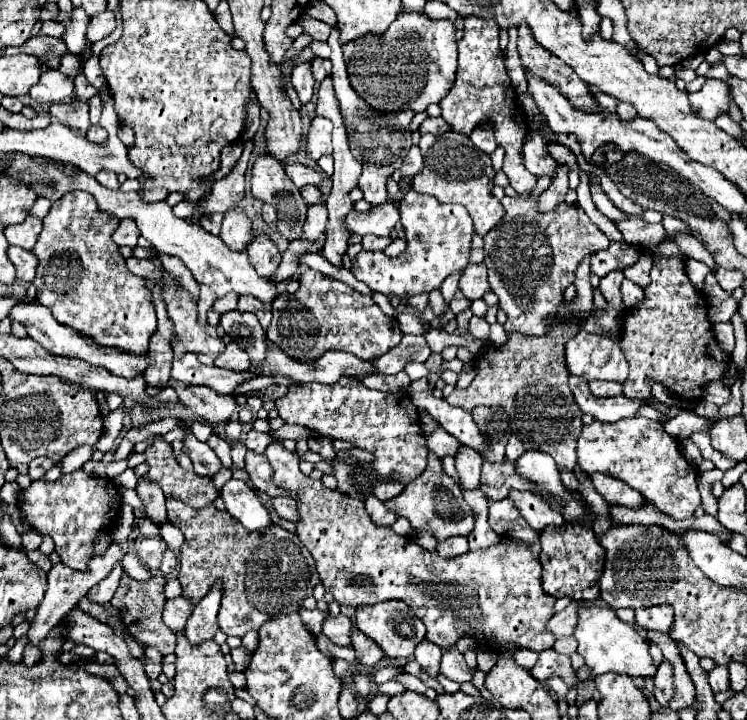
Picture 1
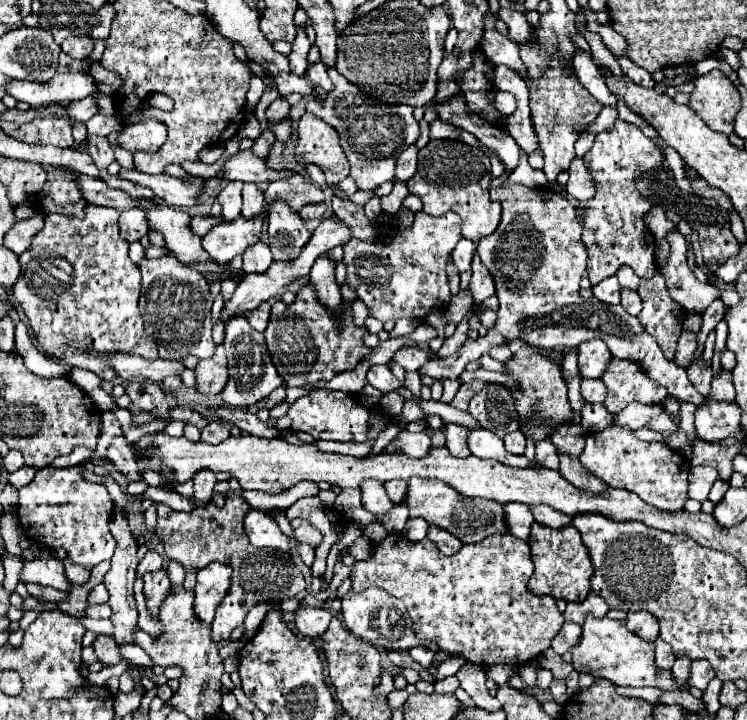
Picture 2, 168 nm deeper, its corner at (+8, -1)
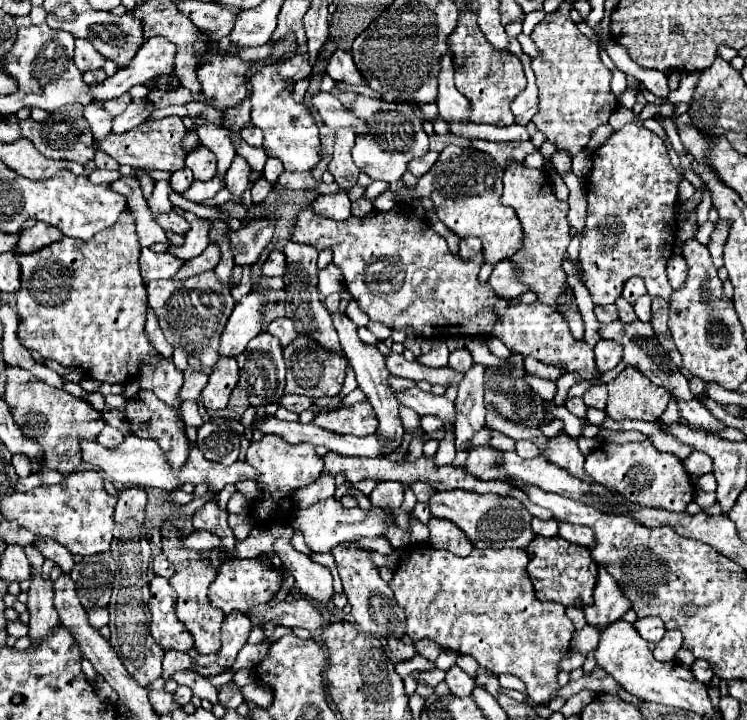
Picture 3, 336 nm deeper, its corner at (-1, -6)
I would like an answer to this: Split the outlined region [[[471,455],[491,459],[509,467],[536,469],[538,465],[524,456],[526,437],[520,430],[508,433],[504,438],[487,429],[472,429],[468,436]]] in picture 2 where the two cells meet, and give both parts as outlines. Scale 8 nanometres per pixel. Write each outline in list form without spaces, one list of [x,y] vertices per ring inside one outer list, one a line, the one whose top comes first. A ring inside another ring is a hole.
[[[487,429],[470,430],[468,445],[471,455],[478,456],[481,459],[491,459],[492,461],[501,462],[505,466],[521,469],[538,468],[536,462],[530,461],[524,455],[515,455],[508,452],[504,440],[494,431]]]
[[[520,430],[508,433],[502,440],[504,440],[504,445],[508,452],[515,455],[524,455],[524,451],[526,450],[526,437]]]

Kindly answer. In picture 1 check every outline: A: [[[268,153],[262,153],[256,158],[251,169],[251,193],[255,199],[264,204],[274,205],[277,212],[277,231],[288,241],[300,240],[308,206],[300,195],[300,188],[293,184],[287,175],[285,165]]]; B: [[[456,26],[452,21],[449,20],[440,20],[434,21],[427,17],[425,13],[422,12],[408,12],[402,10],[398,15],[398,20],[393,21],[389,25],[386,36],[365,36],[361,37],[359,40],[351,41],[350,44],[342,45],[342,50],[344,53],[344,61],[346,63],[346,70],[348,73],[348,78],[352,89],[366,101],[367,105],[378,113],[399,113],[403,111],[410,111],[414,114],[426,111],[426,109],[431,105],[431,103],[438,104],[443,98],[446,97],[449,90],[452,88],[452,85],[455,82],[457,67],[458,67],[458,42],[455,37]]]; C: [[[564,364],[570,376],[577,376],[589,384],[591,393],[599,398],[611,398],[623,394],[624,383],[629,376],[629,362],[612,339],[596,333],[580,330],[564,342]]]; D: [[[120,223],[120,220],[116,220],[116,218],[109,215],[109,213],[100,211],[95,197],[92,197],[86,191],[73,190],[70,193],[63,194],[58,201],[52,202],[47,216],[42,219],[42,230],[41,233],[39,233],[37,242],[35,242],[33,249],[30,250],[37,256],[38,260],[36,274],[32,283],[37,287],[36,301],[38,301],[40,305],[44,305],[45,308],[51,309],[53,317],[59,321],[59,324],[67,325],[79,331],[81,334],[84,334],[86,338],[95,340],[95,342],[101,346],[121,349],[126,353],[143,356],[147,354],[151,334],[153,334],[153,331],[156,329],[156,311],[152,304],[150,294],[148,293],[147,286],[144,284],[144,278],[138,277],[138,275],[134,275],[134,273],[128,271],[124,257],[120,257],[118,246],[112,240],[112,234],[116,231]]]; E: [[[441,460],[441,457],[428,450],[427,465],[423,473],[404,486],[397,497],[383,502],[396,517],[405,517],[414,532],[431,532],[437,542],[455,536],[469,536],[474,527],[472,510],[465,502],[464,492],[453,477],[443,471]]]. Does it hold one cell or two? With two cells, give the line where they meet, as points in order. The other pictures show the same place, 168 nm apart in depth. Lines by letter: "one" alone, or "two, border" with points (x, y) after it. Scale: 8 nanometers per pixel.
A: one
B: one
C: two, border (588, 382), (600, 379), (614, 380), (621, 383)
D: one
E: one

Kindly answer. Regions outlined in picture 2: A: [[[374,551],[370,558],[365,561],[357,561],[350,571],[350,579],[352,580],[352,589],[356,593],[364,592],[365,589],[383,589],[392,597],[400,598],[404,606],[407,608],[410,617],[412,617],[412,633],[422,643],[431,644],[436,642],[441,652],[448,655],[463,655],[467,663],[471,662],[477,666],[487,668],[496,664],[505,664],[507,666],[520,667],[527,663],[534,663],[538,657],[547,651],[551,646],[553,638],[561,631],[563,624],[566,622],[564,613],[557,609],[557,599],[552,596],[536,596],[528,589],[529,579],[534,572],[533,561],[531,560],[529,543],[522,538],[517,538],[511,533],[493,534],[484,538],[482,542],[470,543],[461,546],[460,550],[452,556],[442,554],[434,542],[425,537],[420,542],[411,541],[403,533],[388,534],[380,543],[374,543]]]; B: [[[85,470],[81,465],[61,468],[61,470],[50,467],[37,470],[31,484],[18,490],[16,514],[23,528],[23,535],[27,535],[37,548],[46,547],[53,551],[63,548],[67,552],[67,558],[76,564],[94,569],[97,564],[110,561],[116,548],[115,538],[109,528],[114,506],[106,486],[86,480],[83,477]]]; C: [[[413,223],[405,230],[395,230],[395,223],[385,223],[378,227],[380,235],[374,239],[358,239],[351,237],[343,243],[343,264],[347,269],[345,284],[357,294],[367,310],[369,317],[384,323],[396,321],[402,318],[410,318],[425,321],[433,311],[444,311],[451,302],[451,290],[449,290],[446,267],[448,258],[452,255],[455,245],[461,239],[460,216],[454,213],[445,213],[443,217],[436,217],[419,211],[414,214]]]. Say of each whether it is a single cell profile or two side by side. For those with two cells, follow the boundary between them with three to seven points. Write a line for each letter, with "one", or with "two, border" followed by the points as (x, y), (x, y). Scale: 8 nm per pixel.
A: one
B: one
C: one

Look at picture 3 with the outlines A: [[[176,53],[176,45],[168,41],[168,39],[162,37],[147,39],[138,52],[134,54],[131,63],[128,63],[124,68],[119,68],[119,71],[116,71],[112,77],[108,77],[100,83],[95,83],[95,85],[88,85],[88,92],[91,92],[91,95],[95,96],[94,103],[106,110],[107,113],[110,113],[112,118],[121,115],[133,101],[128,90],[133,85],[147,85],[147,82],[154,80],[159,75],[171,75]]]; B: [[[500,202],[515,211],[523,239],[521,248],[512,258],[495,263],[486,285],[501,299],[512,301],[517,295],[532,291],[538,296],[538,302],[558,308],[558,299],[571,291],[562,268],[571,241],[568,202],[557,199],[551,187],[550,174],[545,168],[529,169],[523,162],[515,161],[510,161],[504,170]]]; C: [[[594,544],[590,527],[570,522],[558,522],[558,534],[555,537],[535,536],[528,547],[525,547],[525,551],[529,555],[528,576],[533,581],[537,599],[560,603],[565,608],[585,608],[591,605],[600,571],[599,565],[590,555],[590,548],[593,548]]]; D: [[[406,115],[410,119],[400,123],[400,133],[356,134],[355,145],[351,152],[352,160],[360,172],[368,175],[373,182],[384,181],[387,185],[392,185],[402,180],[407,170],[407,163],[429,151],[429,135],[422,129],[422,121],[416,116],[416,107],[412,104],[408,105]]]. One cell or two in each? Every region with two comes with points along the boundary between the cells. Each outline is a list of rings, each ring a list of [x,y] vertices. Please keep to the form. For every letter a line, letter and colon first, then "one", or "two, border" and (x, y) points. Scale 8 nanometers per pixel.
A: two, border (127, 92), (115, 98), (95, 100)
B: two, border (509, 259), (516, 268), (516, 277), (529, 290)
C: two, border (556, 536), (573, 542), (589, 548)
D: one

